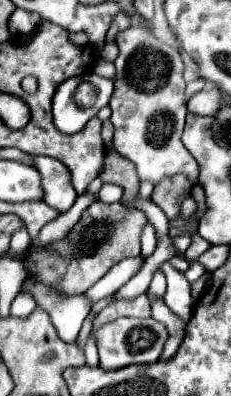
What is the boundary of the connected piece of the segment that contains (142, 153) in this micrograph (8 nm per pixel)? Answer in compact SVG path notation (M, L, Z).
M130 26L128 30L120 32L116 36L116 44L120 48L120 54L114 60L116 78L114 78L114 94L110 100L110 108L112 108L110 120L116 128L114 146L118 150L118 154L122 154L124 158L128 158L136 164L140 180L148 180L148 182L156 184L164 176L182 172L188 176L190 182L196 182L198 180L198 164L180 140L182 130L184 130L184 118L186 118L186 96L184 96L186 82L182 78L184 64L182 64L180 52L170 48L168 44L160 42L150 30L146 30L142 26Z

